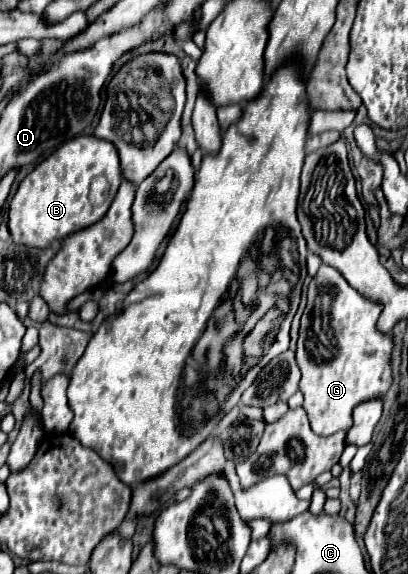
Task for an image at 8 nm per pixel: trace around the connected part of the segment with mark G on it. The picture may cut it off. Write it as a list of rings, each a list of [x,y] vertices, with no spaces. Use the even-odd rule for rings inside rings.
[[[335,273],[333,279],[327,285],[317,285],[313,279],[309,283],[309,301],[305,307],[305,313],[301,317],[301,329],[299,329],[299,341],[297,341],[297,363],[301,369],[301,393],[305,397],[303,409],[309,417],[309,425],[313,433],[317,435],[331,435],[339,429],[347,431],[351,427],[351,411],[355,405],[383,397],[387,389],[391,387],[391,335],[383,335],[377,331],[375,323],[381,315],[381,303],[369,301],[353,289],[341,273]]]

